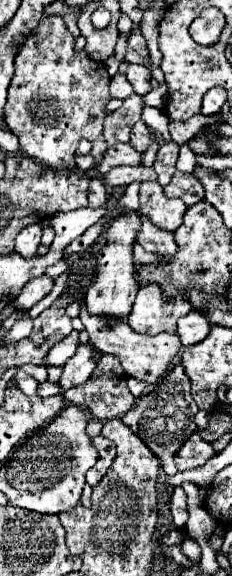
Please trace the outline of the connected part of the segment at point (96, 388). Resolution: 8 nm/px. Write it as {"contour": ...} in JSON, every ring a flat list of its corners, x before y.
{"contour":[[107,354,101,356,101,360,97,362,91,378,85,384,75,386,75,388,69,388,63,396,65,396,65,400,69,404,77,404,77,406,85,408,97,420,113,420,113,418,119,418,119,414,125,414,135,404,135,398,127,390,127,376,123,374,123,368,119,366,119,360,115,356,111,356,111,354,109,356]]}

